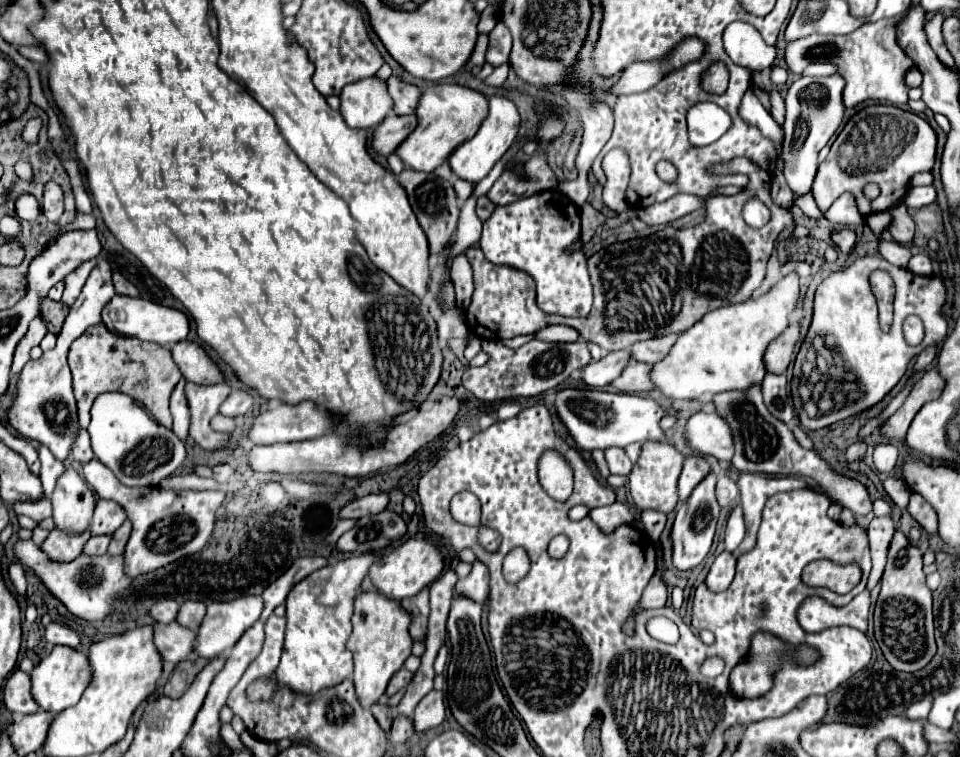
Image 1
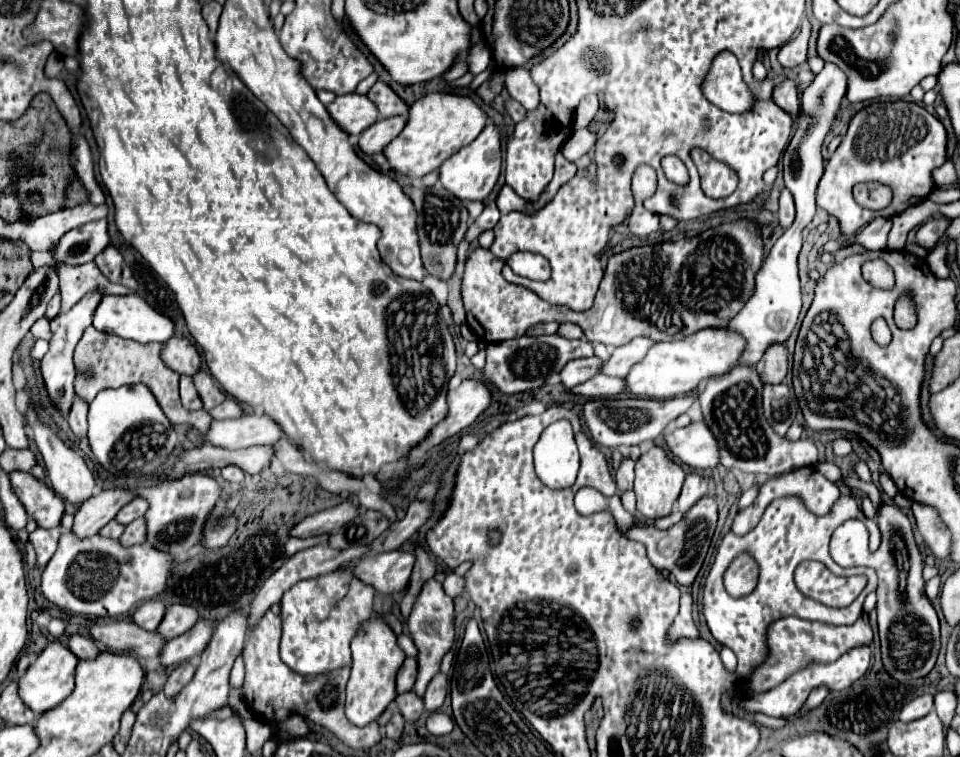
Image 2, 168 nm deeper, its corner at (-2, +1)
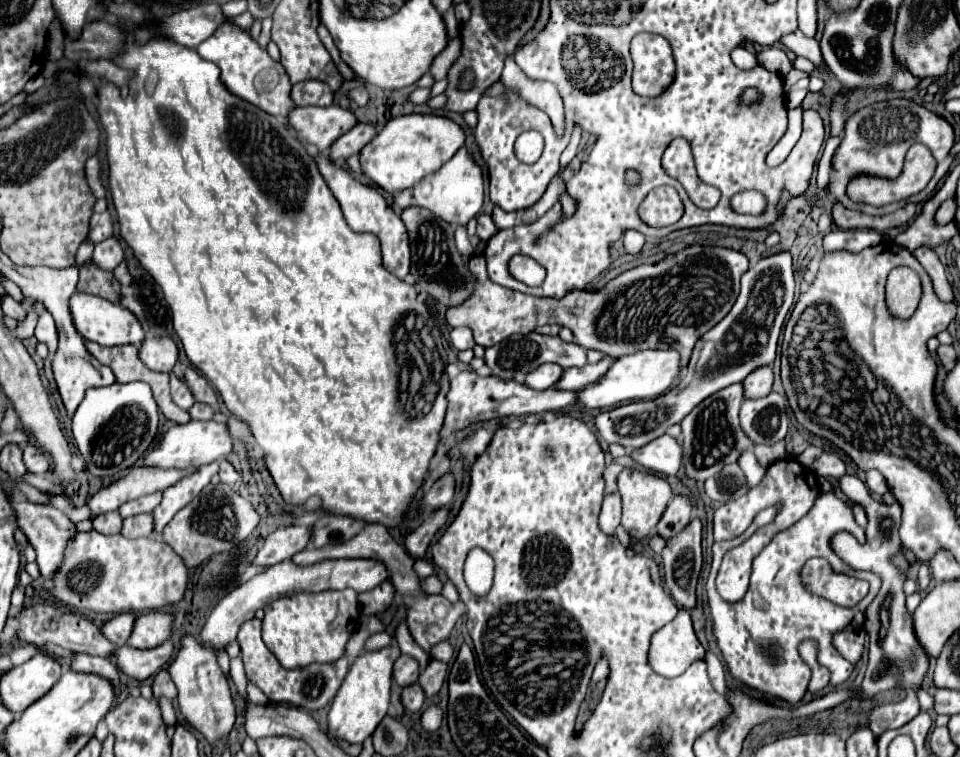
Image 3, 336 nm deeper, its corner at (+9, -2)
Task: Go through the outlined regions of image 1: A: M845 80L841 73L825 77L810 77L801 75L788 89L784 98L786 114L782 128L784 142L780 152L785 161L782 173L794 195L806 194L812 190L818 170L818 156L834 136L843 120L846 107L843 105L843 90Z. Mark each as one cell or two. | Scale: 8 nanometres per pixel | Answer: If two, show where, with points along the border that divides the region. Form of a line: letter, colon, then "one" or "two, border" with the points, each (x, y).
A: one

